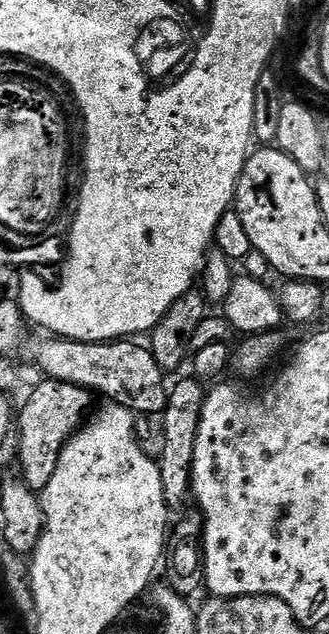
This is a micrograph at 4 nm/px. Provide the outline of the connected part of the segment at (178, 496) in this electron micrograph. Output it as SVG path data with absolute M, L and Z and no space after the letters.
M193 377L183 379L172 384L168 394L165 410L161 415L163 441L161 443L161 457L157 462L160 467L160 478L163 481L164 502L171 513L181 510L191 493L192 465L194 461L195 435L198 433L199 415L202 413L204 388Z

